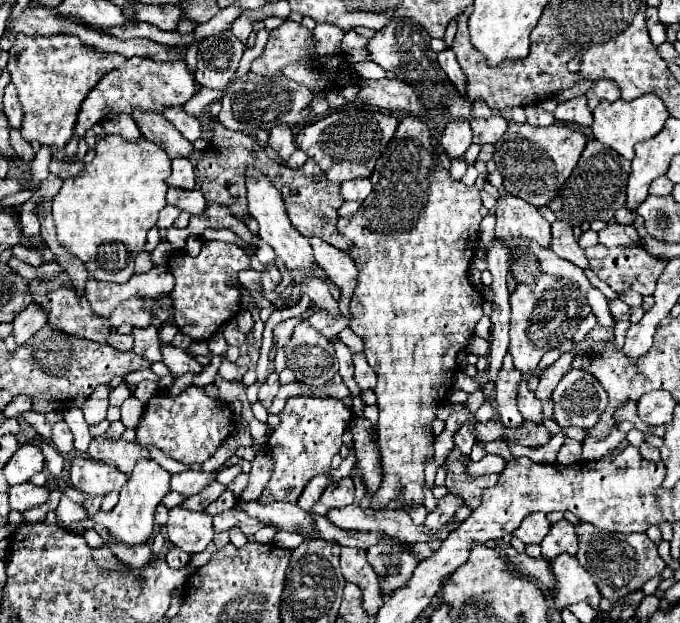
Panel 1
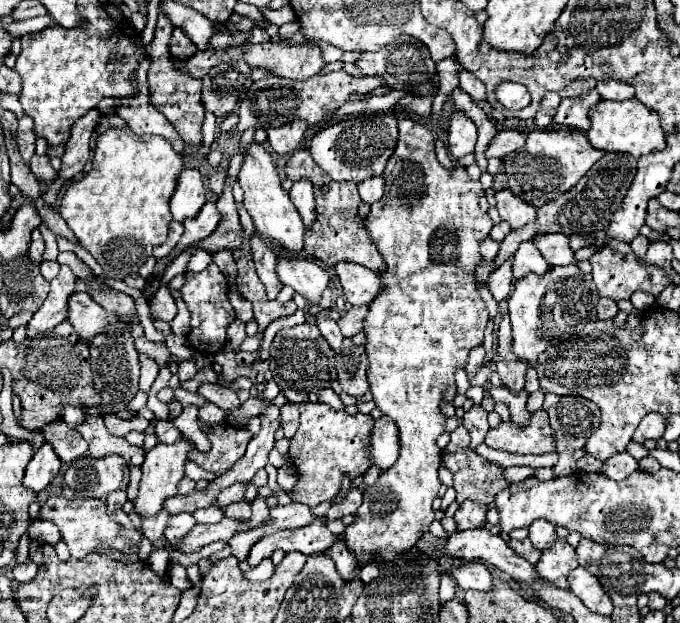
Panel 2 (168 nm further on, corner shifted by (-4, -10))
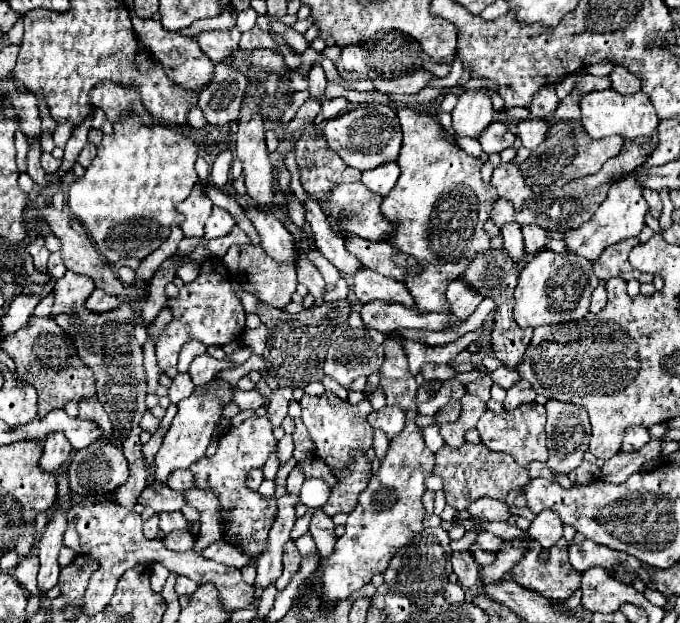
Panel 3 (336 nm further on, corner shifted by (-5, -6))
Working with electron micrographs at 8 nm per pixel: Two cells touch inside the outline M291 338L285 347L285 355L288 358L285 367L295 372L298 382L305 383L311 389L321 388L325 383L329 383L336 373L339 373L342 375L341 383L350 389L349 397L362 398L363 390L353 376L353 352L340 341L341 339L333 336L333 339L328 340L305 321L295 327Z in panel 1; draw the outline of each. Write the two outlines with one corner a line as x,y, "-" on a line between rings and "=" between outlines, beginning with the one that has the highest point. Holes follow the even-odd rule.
305,321
295,327
291,338
285,347
285,355
288,358
285,367
295,372
298,382
305,383
311,389
321,388
325,383
329,383
339,370
331,340
323,337
320,331
=
333,336
331,343
337,357
338,373
342,375
342,382
350,389
351,398
362,398
362,389
358,386
353,376
353,352
347,345
342,343
337,336

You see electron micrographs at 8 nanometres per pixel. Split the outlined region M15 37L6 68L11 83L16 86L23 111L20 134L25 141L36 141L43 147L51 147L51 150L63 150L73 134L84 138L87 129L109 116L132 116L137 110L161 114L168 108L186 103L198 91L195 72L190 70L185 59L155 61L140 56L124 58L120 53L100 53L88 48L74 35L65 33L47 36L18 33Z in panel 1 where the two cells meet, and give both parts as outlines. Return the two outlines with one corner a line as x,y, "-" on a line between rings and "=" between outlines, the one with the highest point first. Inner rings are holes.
60,33
56,35
24,35
16,34
10,46
9,59
6,68
9,71
11,83
16,86
18,99
23,111
23,121
20,134
25,141
38,142
51,150
63,150
74,134
77,112
81,109
81,102
92,91
93,86
107,75
112,69
117,69
125,58
120,53
100,53
88,48
80,39
72,34
=
127,57
124,63
112,69
100,78
92,91
81,102
77,112
74,134
84,138
85,131
101,123
109,116
126,114
132,116
134,111
147,113
164,113
171,107
181,106
198,91
195,72
190,70
185,59
173,61
155,61
146,57

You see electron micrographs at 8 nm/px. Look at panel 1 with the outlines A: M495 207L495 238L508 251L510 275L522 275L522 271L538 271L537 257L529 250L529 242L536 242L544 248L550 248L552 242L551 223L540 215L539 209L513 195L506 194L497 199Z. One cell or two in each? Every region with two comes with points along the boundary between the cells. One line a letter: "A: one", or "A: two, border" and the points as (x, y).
A: one

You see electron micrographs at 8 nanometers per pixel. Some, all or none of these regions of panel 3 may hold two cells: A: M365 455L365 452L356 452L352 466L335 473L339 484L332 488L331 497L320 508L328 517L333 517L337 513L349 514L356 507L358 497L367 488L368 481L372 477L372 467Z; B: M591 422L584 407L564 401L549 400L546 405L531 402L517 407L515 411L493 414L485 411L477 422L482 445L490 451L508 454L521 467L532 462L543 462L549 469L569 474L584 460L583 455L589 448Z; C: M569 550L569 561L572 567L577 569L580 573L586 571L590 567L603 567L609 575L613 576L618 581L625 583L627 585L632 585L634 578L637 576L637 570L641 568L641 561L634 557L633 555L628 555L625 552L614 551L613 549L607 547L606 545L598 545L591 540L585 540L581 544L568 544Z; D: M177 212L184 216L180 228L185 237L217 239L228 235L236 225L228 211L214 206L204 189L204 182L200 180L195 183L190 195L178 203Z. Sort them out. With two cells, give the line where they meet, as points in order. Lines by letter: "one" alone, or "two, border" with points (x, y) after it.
A: one
B: two, border (544, 405), (545, 434), (546, 462)
C: one
D: two, border (214, 206), (206, 219), (203, 236)

